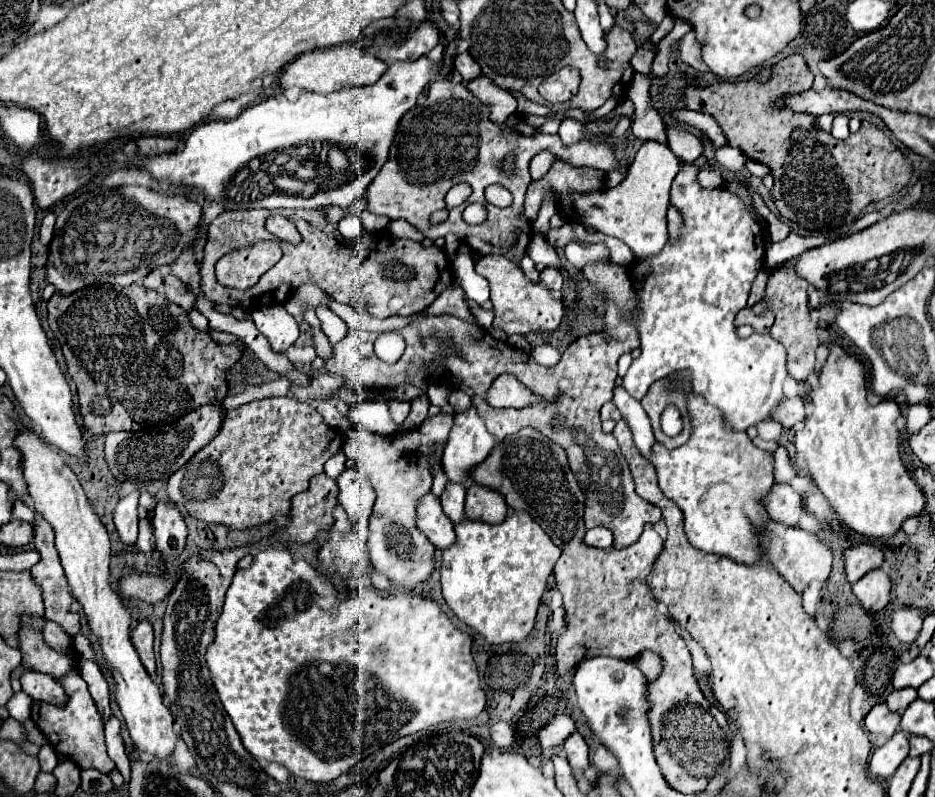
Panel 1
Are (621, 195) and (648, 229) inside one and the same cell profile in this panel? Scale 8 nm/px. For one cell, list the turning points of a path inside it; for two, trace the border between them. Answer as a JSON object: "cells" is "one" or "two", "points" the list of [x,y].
{"cells":"one","points":[[643,228]]}

